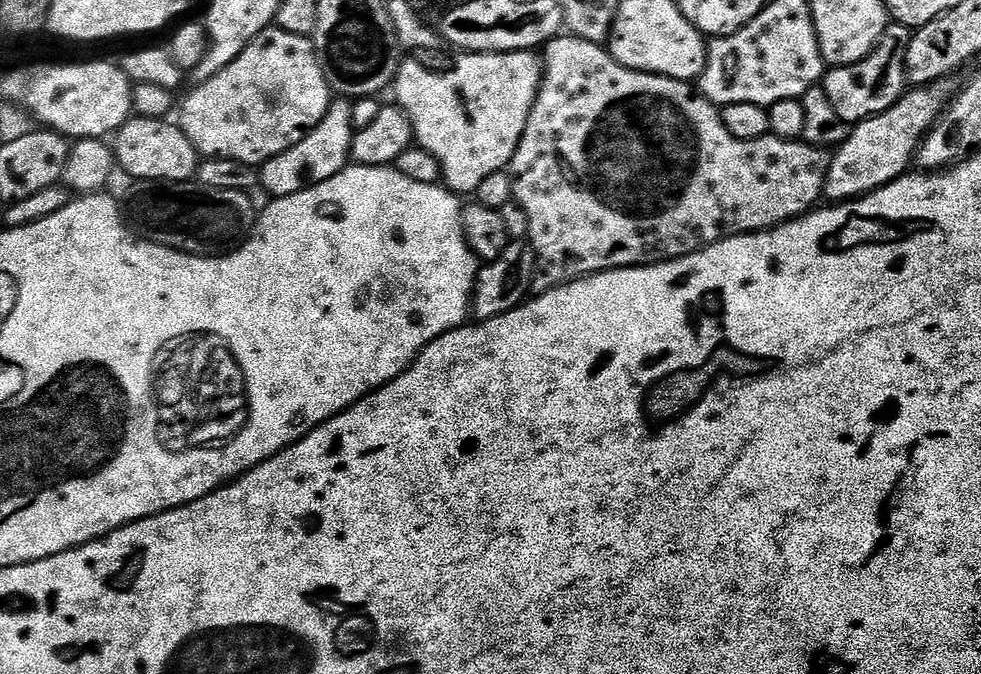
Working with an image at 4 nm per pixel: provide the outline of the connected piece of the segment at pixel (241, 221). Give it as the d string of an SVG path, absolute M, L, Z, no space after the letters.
M137 180L131 185L133 188L129 190L128 197L122 200L122 215L129 228L136 233L137 236L145 240L153 240L155 244L161 244L167 248L177 248L179 252L190 252L194 256L219 256L229 252L236 251L249 236L252 235L252 228L256 224L258 208L252 205L251 195L248 192L239 192L238 190L214 190L202 186L198 182L166 182L165 180Z

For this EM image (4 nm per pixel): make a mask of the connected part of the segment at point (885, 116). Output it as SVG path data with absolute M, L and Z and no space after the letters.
M955 79L937 80L927 86L916 86L905 91L904 97L890 110L863 120L849 131L846 142L833 151L824 183L824 196L832 202L855 200L868 192L886 186L909 171L920 143L944 115L951 99L958 91Z

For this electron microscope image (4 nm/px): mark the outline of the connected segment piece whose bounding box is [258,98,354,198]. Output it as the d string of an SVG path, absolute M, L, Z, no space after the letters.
M333 99L328 113L318 122L318 126L311 128L290 150L270 158L258 168L258 184L265 188L269 197L289 196L298 194L310 186L318 186L318 182L326 182L326 178L334 178L343 168L349 167L352 154L352 106L347 99Z

